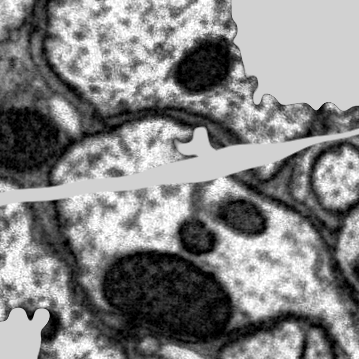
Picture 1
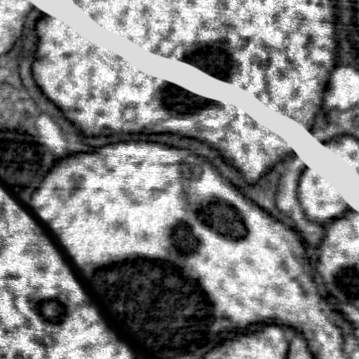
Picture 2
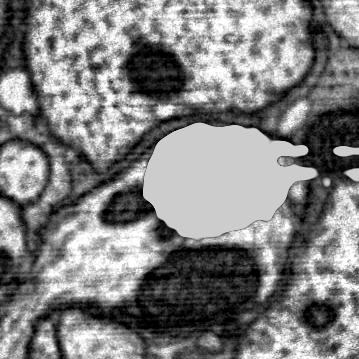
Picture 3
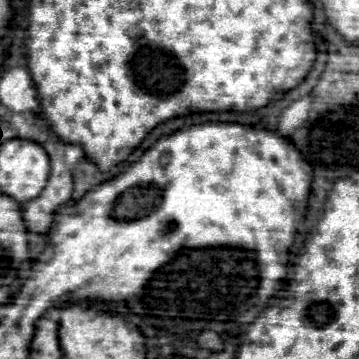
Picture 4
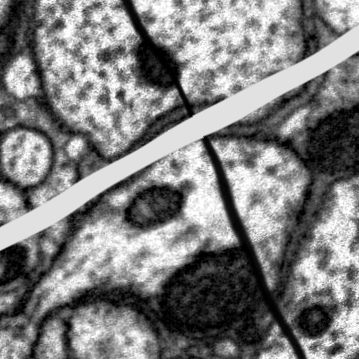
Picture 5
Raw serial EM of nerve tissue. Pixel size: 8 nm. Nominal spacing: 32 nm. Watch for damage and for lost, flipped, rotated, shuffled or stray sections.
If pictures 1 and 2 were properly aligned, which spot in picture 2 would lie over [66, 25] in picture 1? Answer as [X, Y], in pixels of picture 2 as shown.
[56, 47]

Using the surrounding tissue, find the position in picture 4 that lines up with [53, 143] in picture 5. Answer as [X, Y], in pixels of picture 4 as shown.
[50, 153]

